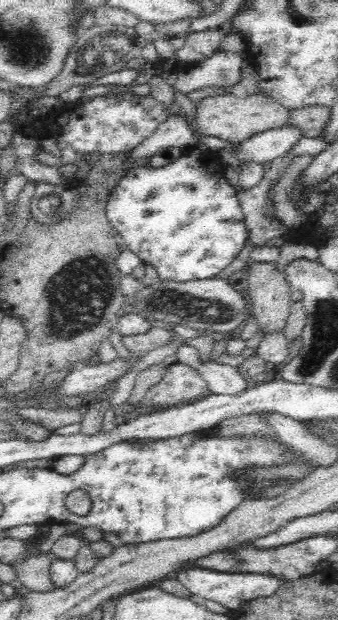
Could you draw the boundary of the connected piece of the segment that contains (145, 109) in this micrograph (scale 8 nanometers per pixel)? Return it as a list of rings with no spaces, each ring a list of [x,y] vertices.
[[[129,90],[120,94],[83,98],[82,104],[75,110],[71,110],[72,114],[69,114],[68,121],[64,125],[57,122],[57,118],[61,116],[59,112],[62,107],[65,105],[29,120],[23,126],[16,126],[18,128],[16,131],[27,135],[27,137],[33,137],[33,139],[43,138],[43,136],[53,138],[57,145],[57,151],[61,153],[62,157],[56,166],[80,161],[85,154],[91,154],[91,152],[99,152],[103,155],[127,153],[149,138],[170,115],[166,111],[167,106],[162,102],[155,101],[150,94],[139,96]]]

